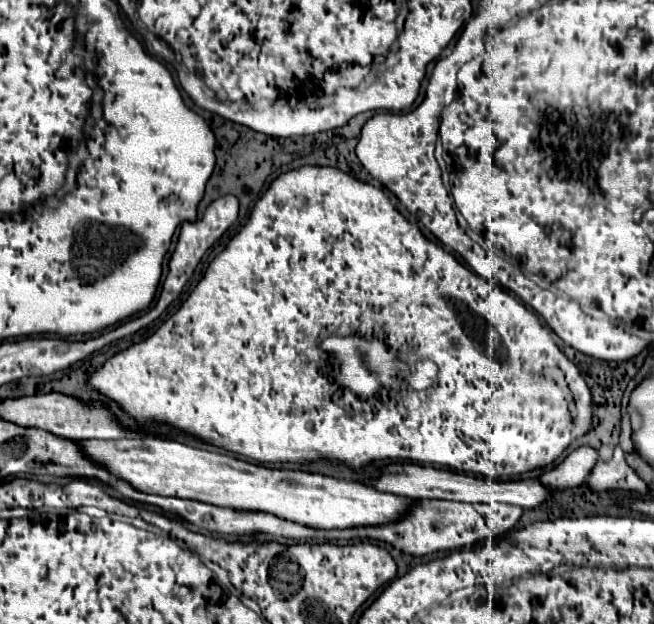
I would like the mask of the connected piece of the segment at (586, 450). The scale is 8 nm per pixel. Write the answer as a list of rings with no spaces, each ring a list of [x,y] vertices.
[[[577,447],[559,465],[547,469],[539,477],[540,482],[554,489],[566,489],[581,485],[597,463],[597,451],[593,447]]]

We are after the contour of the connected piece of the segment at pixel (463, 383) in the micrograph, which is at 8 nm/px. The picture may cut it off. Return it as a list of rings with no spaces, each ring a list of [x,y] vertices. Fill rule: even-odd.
[[[309,165],[283,173],[269,185],[263,197],[255,203],[247,225],[229,241],[227,249],[209,263],[203,279],[197,283],[181,309],[169,317],[169,321],[165,321],[149,339],[113,355],[105,365],[101,365],[91,375],[91,385],[109,401],[117,401],[127,413],[135,417],[139,425],[147,423],[149,419],[171,423],[173,427],[197,435],[203,441],[241,453],[255,463],[303,463],[327,457],[361,469],[375,459],[403,459],[413,463],[451,467],[457,471],[471,471],[489,479],[511,479],[529,469],[553,463],[563,455],[575,437],[589,431],[593,415],[591,393],[579,375],[579,369],[565,357],[563,351],[559,351],[551,333],[539,323],[531,309],[527,309],[523,303],[519,303],[517,297],[499,285],[465,269],[451,253],[439,245],[427,241],[421,231],[391,205],[383,189],[361,183],[333,167]],[[361,351],[370,359],[368,370],[360,360]]]

